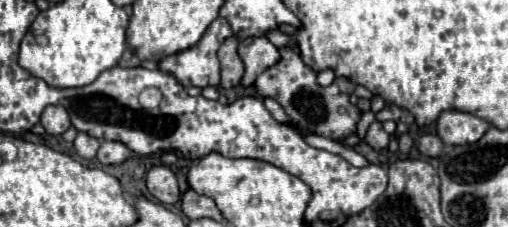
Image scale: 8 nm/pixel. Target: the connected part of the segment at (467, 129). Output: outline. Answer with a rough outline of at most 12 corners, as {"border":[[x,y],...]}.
{"border":[[442,112],[436,132],[456,146],[478,142],[488,128],[482,118]]}

